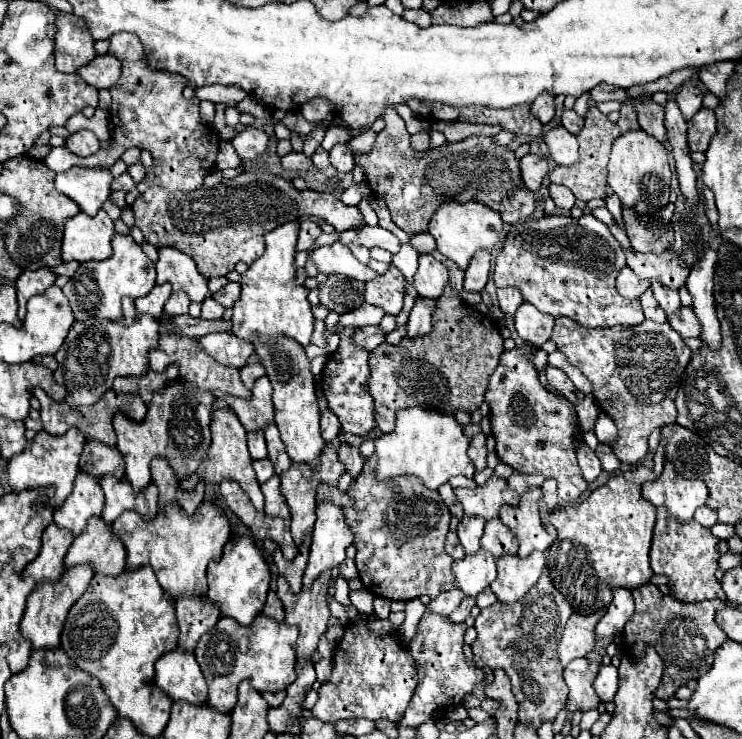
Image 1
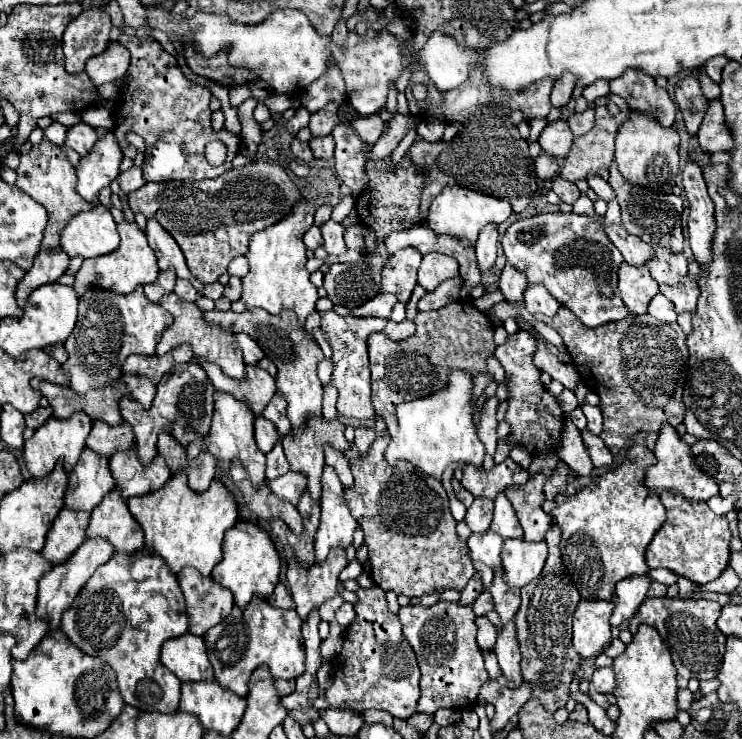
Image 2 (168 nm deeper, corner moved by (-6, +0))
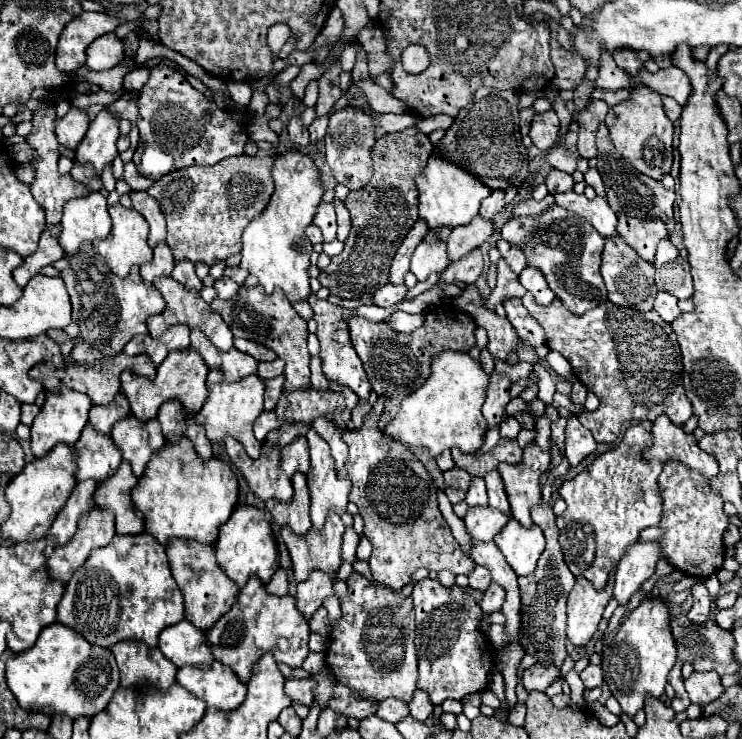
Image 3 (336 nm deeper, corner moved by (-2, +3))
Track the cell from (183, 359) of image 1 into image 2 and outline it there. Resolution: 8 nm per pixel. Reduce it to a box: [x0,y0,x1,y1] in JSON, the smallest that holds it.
[156,291,244,379]

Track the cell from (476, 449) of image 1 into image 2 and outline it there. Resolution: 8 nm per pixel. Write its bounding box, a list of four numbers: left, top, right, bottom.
[478,395,500,455]

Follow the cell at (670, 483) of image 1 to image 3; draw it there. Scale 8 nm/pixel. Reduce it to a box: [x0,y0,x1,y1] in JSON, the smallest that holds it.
[644,414,718,480]

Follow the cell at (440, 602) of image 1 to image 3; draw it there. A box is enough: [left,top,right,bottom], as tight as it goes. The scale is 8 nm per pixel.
[468,566,492,592]

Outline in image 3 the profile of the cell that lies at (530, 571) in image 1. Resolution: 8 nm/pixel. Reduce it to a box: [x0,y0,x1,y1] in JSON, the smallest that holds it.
[494,518,544,576]

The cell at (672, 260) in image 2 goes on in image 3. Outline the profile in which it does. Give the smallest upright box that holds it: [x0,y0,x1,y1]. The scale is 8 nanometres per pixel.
[618,216,670,262]

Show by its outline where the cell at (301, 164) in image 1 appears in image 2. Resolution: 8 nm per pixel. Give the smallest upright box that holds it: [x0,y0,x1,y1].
[292,137,314,163]

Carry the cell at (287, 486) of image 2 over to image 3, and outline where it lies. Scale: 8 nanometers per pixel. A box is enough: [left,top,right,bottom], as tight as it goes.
[280,436,310,478]

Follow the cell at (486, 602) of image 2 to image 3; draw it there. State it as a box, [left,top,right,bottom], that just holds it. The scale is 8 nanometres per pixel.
[480,582,504,614]

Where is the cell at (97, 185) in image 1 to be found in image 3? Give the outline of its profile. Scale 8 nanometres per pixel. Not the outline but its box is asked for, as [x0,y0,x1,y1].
[76,110,118,176]

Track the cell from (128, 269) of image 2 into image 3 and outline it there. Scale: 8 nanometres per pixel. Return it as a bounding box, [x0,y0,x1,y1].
[94,204,152,278]

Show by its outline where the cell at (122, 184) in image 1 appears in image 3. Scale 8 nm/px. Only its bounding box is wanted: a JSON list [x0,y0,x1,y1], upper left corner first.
[124,162,154,190]

